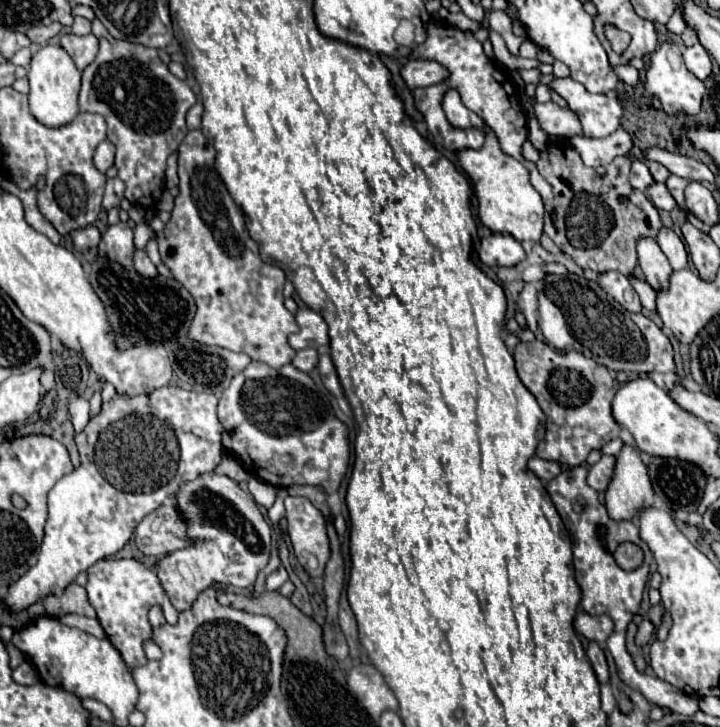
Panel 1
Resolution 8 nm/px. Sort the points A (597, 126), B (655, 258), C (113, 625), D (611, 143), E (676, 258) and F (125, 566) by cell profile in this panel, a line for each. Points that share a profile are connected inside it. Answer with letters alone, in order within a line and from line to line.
A
B
C F
D
E

